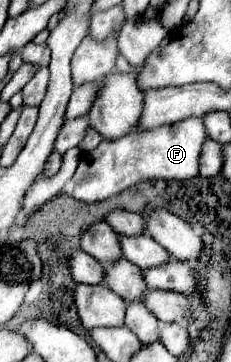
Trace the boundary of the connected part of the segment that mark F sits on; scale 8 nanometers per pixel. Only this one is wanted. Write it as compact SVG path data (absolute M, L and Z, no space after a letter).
M192 117L178 121L176 125L164 125L164 129L130 133L114 141L104 139L92 153L82 155L78 169L72 177L72 197L84 203L94 203L104 201L146 179L192 179L198 175L198 155L206 137L208 135L204 131L202 119Z

